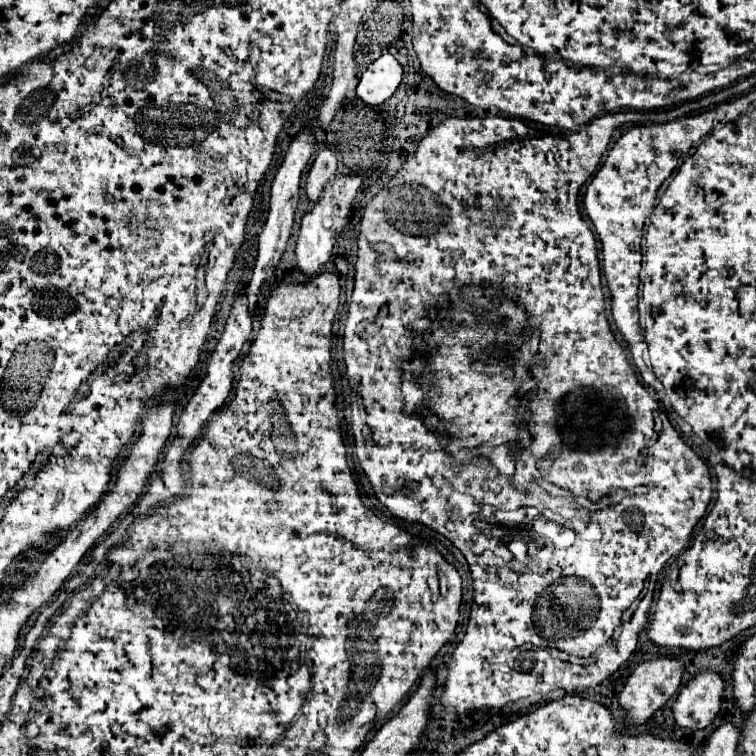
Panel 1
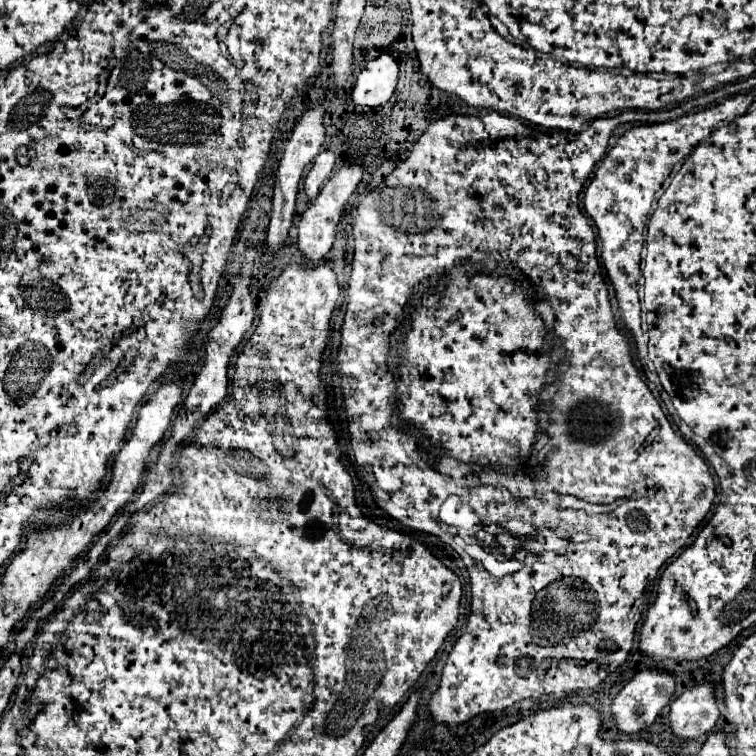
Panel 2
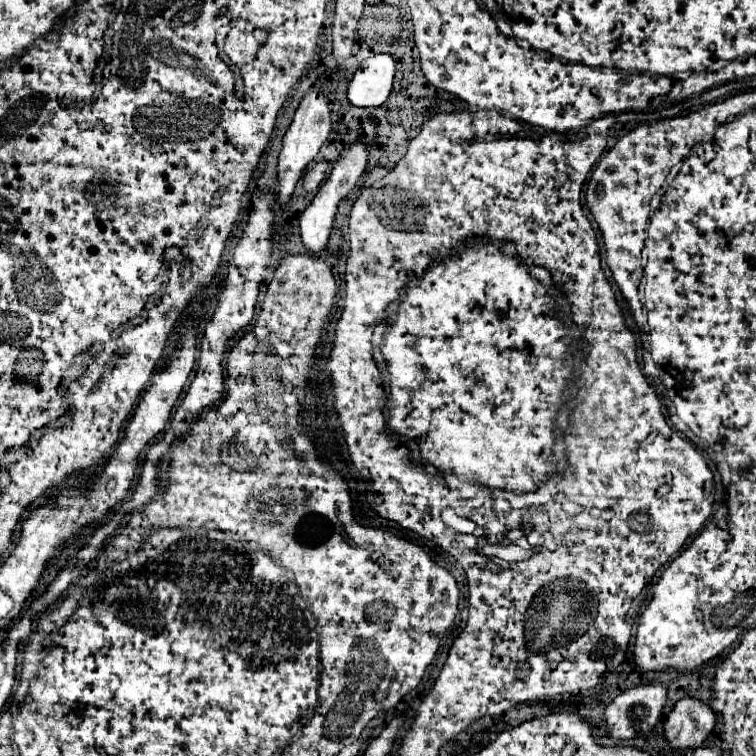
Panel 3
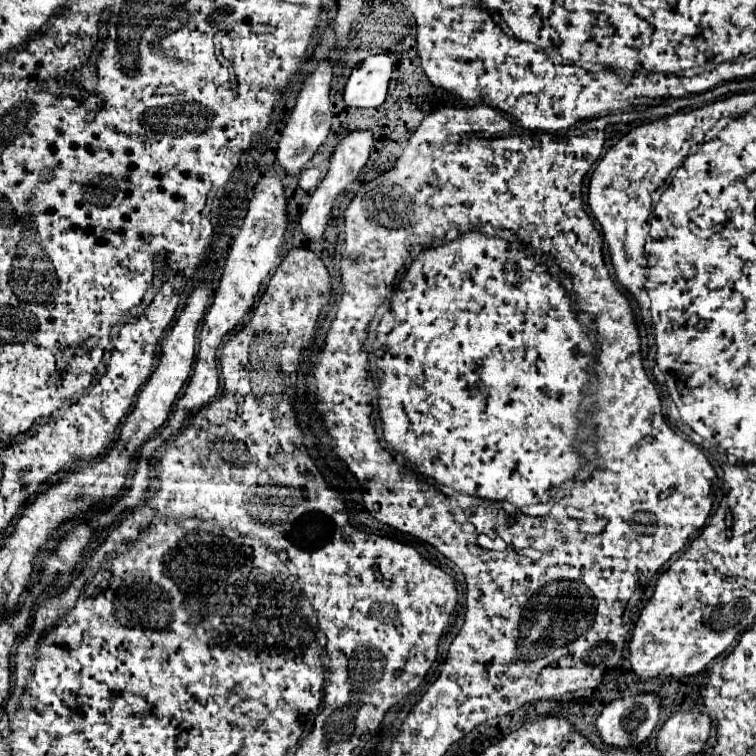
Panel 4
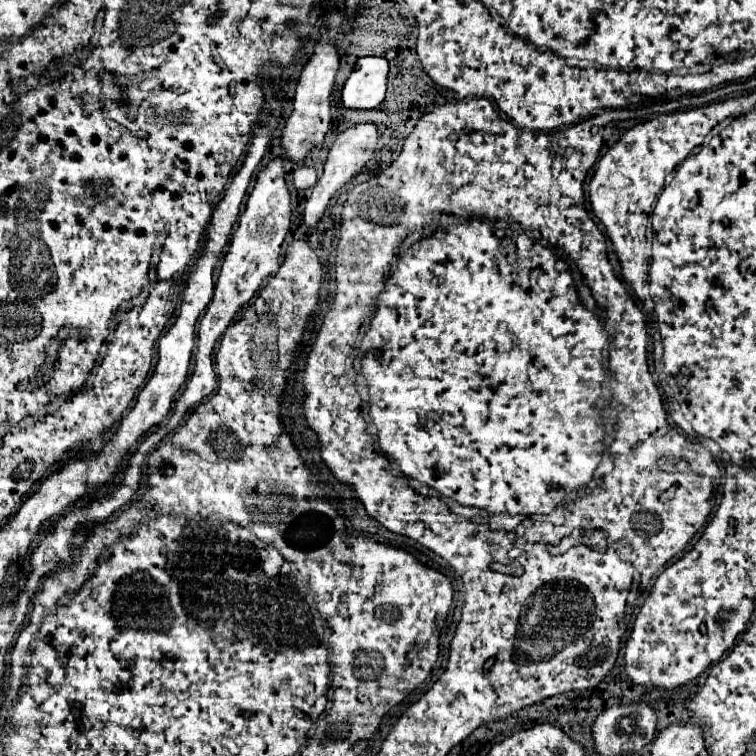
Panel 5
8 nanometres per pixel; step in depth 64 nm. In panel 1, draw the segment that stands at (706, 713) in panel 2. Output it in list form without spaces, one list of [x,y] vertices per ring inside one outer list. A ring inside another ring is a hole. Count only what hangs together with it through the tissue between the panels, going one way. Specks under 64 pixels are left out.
[[[698,674],[680,690],[676,702],[672,704],[676,726],[686,730],[708,728],[720,712],[722,692],[724,680],[718,674]]]

